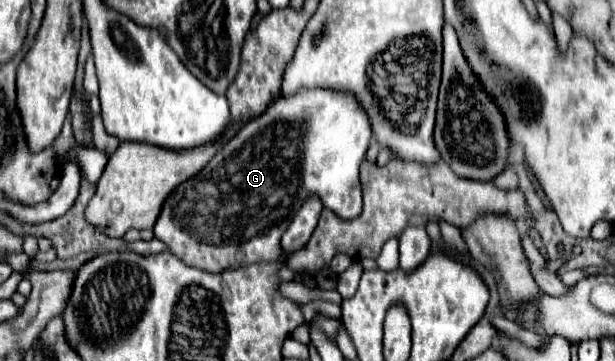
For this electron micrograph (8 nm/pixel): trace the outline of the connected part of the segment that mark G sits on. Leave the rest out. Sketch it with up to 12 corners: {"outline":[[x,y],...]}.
{"outline":[[317,88],[249,120],[155,238],[207,272],[279,262],[309,194],[361,214],[369,120]]}

